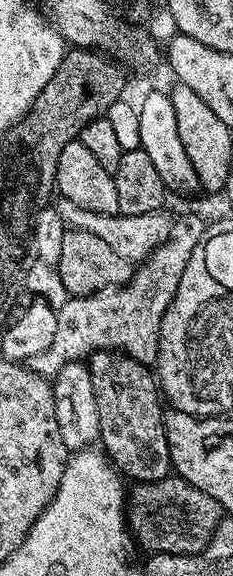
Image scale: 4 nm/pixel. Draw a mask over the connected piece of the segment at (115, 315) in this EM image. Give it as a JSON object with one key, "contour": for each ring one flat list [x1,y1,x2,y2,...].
{"contour":[[188,215,184,221,176,220,169,226,168,237,148,257,147,261,139,264,133,270,132,280,126,285,106,287,94,292,90,296,71,296,66,303,56,312,57,330,54,331,54,342,46,351,28,357,26,362,29,369,47,377,54,377,67,362,85,360,99,349,114,349,127,353,135,361,143,365,155,364,157,352,160,349,160,327,166,308,173,301,182,275,186,273,186,265,194,248,198,245,206,232,206,223,196,215]]}

